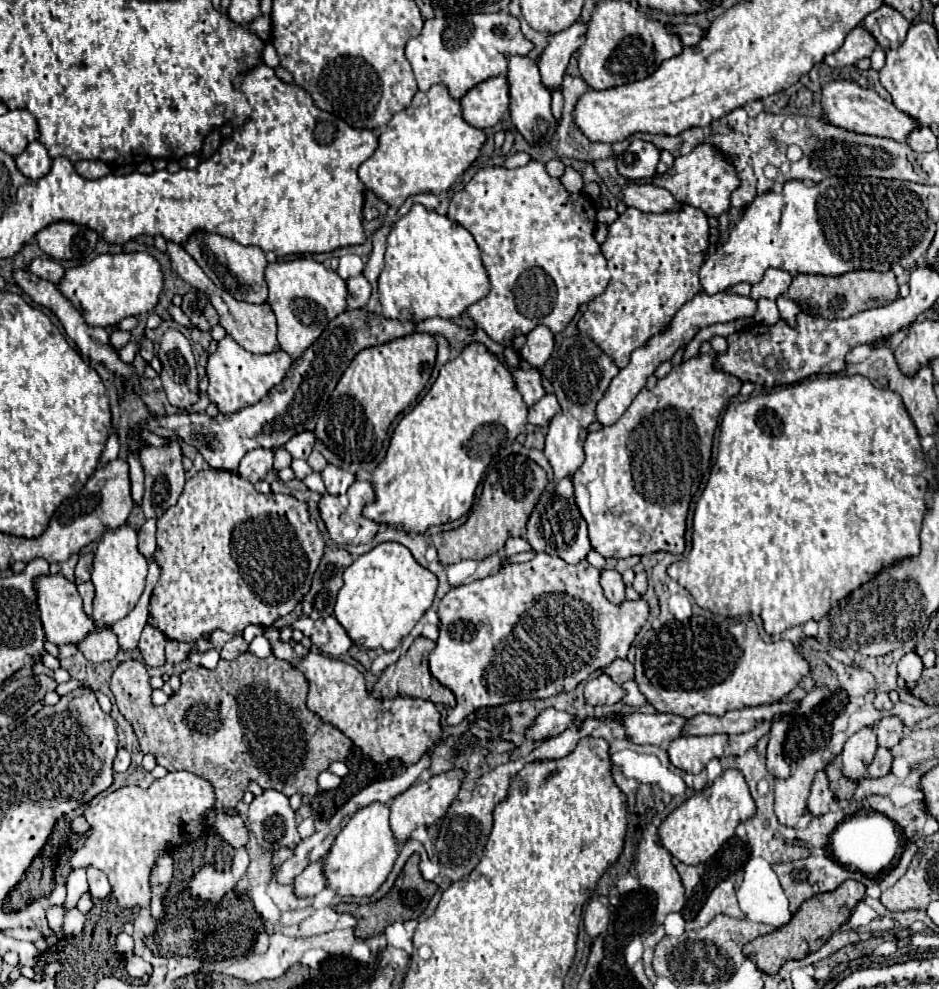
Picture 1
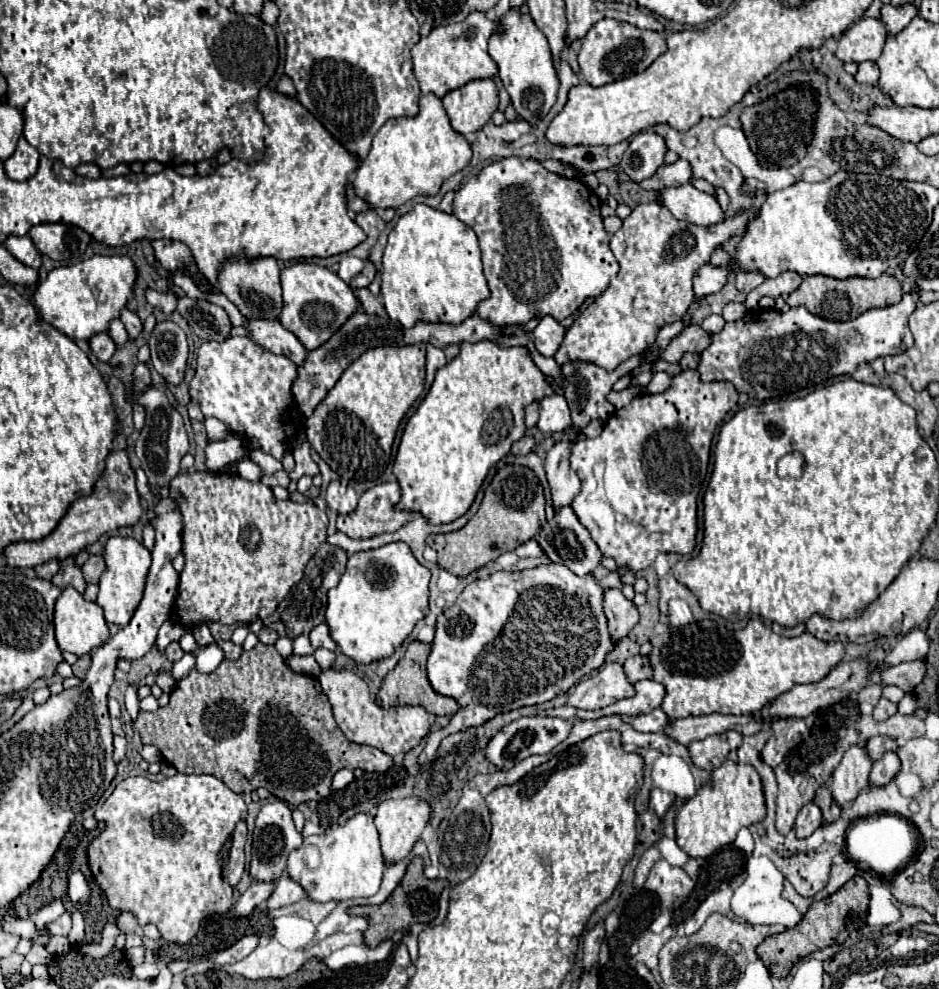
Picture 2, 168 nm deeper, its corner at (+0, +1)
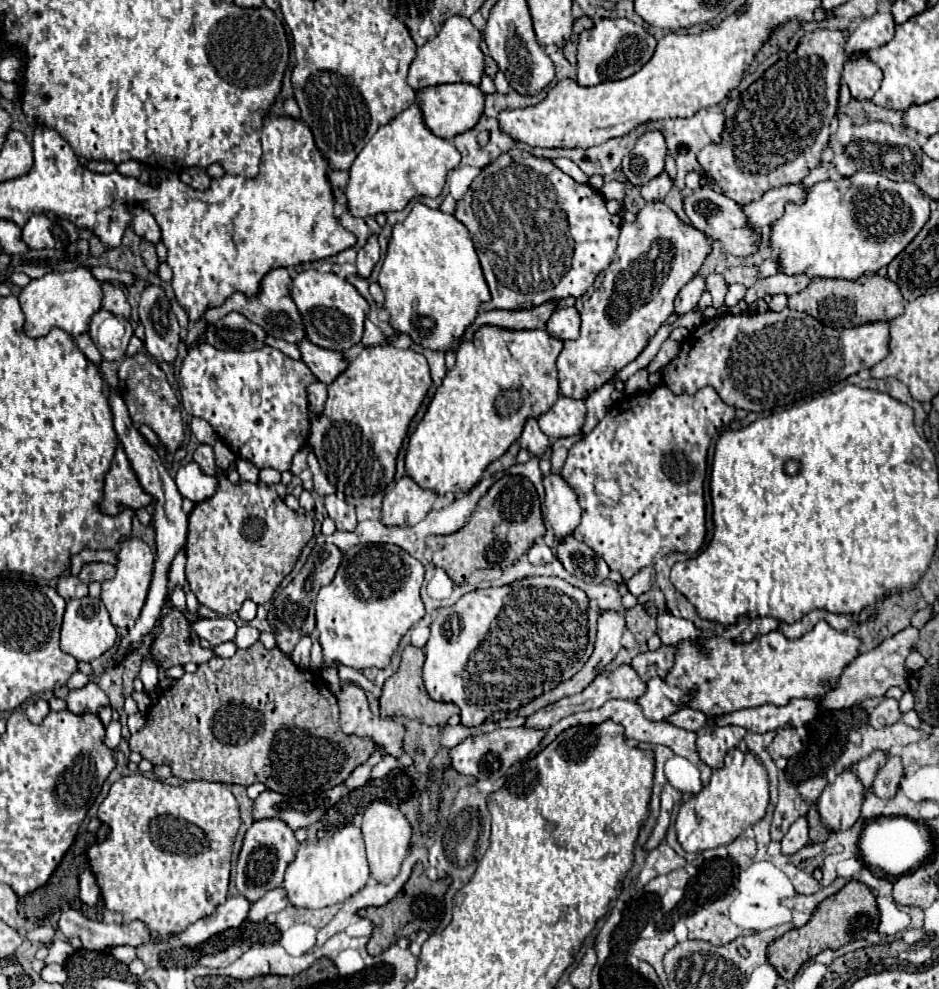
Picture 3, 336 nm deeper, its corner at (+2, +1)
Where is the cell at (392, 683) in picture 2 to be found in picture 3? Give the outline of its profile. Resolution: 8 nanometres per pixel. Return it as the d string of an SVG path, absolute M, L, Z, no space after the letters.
M408 645L402 651L402 661L398 671L386 679L384 687L382 687L382 695L380 695L380 713L388 715L388 717L408 717L408 719L418 719L426 725L444 725L452 715L458 715L460 709L458 705L452 703L440 703L440 701L432 701L424 689L422 683L422 665L424 665L424 651L420 647Z

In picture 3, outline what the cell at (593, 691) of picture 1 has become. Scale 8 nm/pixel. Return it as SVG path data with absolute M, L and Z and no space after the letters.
M620 665L618 669L614 669L610 673L610 677L604 677L604 675L598 675L596 681L592 681L592 685L588 685L588 689L582 689L580 693L572 695L572 697L562 697L560 701L552 703L552 705L546 705L544 709L538 709L532 717L528 717L526 725L528 727L550 727L554 723L558 723L560 719L572 715L572 713L578 713L578 711L588 711L588 709L598 709L600 705L604 705L606 701L610 699L638 699L646 689L646 683L642 683L636 675L636 671L630 667L630 665Z

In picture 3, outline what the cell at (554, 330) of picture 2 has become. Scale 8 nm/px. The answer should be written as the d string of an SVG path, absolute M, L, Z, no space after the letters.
M574 307L556 311L556 313L548 319L546 331L548 331L552 337L556 337L558 341L562 341L562 343L576 339L576 337L578 337L578 331L580 331L578 311L576 311Z

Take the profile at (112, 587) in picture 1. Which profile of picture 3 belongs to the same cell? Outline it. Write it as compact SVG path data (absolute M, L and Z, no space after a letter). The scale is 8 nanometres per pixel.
M128 537L120 543L120 551L116 553L116 577L102 583L102 603L106 605L112 623L118 629L128 629L134 625L134 621L140 615L140 609L146 601L148 585L152 579L152 565L154 565L154 553L152 549L136 537Z

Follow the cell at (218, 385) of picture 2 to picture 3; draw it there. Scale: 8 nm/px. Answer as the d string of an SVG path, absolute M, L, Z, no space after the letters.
M202 343L188 351L180 369L182 407L206 419L216 435L240 459L252 461L258 469L272 467L286 471L294 453L306 445L308 397L306 385L316 381L302 361L286 357L274 347L256 351L222 351Z

